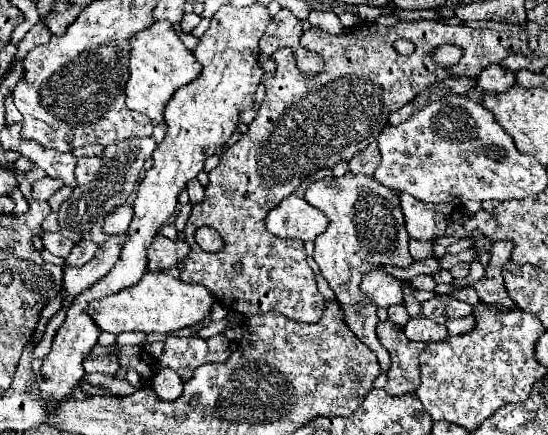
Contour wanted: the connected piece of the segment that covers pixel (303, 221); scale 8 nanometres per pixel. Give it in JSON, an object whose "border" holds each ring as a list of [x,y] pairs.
{"border":[[[298,196],[284,198],[270,214],[266,216],[266,228],[270,234],[284,238],[284,240],[314,240],[322,234],[328,226],[328,218],[318,210],[312,208],[306,200]]]}

